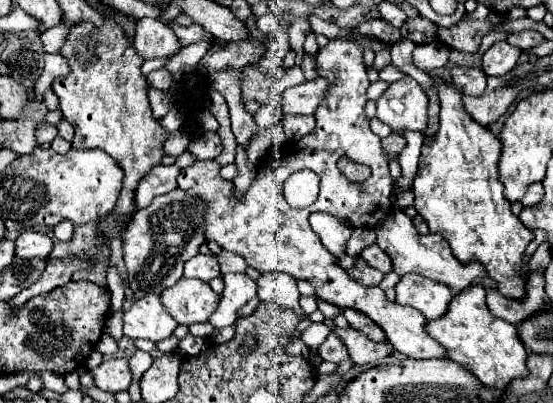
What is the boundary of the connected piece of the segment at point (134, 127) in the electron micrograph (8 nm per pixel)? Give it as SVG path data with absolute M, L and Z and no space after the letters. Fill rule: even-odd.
M105 16L105 24L97 30L87 22L71 26L71 34L67 44L61 48L61 54L67 56L71 74L57 78L53 82L53 90L59 96L63 118L75 128L73 148L103 148L125 172L123 190L115 208L99 220L99 228L105 234L105 242L109 244L111 234L119 234L119 238L125 234L125 226L137 210L133 202L137 182L153 166L161 164L161 158L165 156L163 144L169 138L169 132L151 114L147 100L147 78L139 70L143 58L137 56L133 42L127 40L125 32L111 16ZM121 218L125 218L125 224L119 224Z

